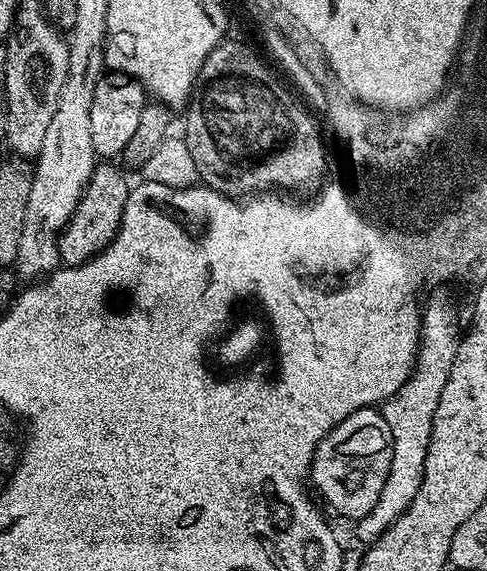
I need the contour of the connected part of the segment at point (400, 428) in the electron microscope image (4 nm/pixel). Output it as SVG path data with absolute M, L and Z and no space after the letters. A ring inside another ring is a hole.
M434 293L425 298L422 309L422 340L418 346L418 360L414 363L414 372L392 394L387 401L381 402L380 412L384 423L388 423L388 431L392 431L392 467L388 471L388 479L384 483L384 491L380 491L380 499L376 507L367 517L357 518L354 533L365 543L372 543L412 503L416 491L420 491L420 483L424 475L424 459L428 459L428 443L432 439L432 419L436 415L436 403L440 403L440 391L444 391L444 383L448 383L448 375L452 371L452 363L456 359L460 328L458 329L458 309L454 301L446 293Z

